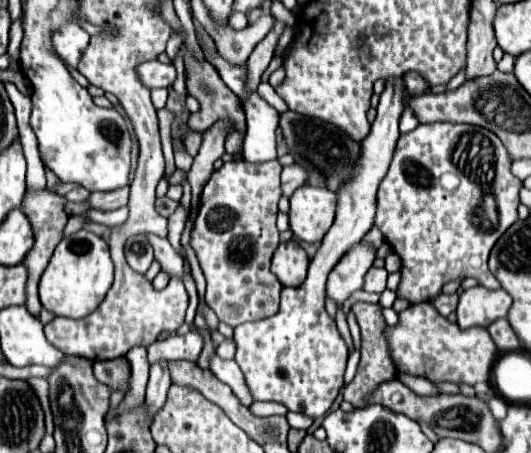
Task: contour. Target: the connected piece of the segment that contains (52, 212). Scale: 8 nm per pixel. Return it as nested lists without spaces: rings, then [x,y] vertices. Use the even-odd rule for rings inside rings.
[[[48,189],[38,191],[38,193],[26,193],[26,195],[24,195],[22,209],[24,209],[24,213],[28,215],[30,223],[34,225],[32,229],[34,229],[34,239],[36,239],[32,251],[30,251],[30,253],[26,255],[26,259],[24,259],[24,265],[28,267],[28,273],[30,273],[26,307],[28,307],[30,313],[34,313],[34,315],[38,315],[40,309],[42,309],[42,305],[40,305],[40,301],[38,301],[38,281],[40,281],[40,275],[42,275],[42,271],[46,269],[46,265],[48,265],[48,261],[50,261],[50,257],[52,257],[52,251],[54,251],[56,245],[60,243],[64,225],[66,225],[66,221],[68,221],[68,215],[64,213],[64,203],[66,203],[64,197],[48,191]]]

